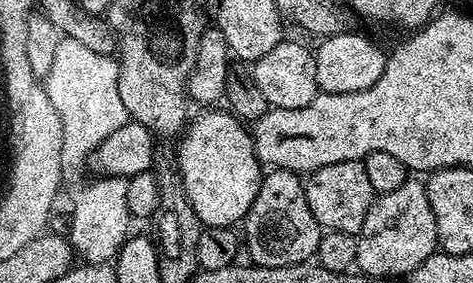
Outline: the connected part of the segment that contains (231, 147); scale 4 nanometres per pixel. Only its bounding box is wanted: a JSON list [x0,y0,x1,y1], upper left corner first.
[178,108,262,227]

